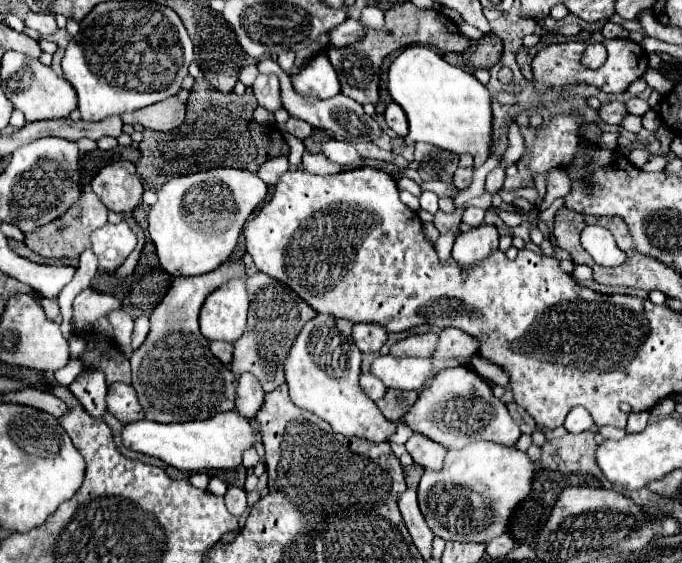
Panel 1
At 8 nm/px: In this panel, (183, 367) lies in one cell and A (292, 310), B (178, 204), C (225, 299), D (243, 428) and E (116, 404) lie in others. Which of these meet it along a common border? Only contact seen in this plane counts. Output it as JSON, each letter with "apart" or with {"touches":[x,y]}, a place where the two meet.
{"A":{"touches":[232,371]},"B":{"touches":[201,273]},"C":{"touches":[205,300]},"D":{"touches":[188,421]},"E":{"touches":[138,400]}}

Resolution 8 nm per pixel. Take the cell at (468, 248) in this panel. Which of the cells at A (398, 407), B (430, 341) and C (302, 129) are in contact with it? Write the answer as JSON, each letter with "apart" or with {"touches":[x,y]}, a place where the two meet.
{"A":"apart","B":"apart","C":"apart"}

